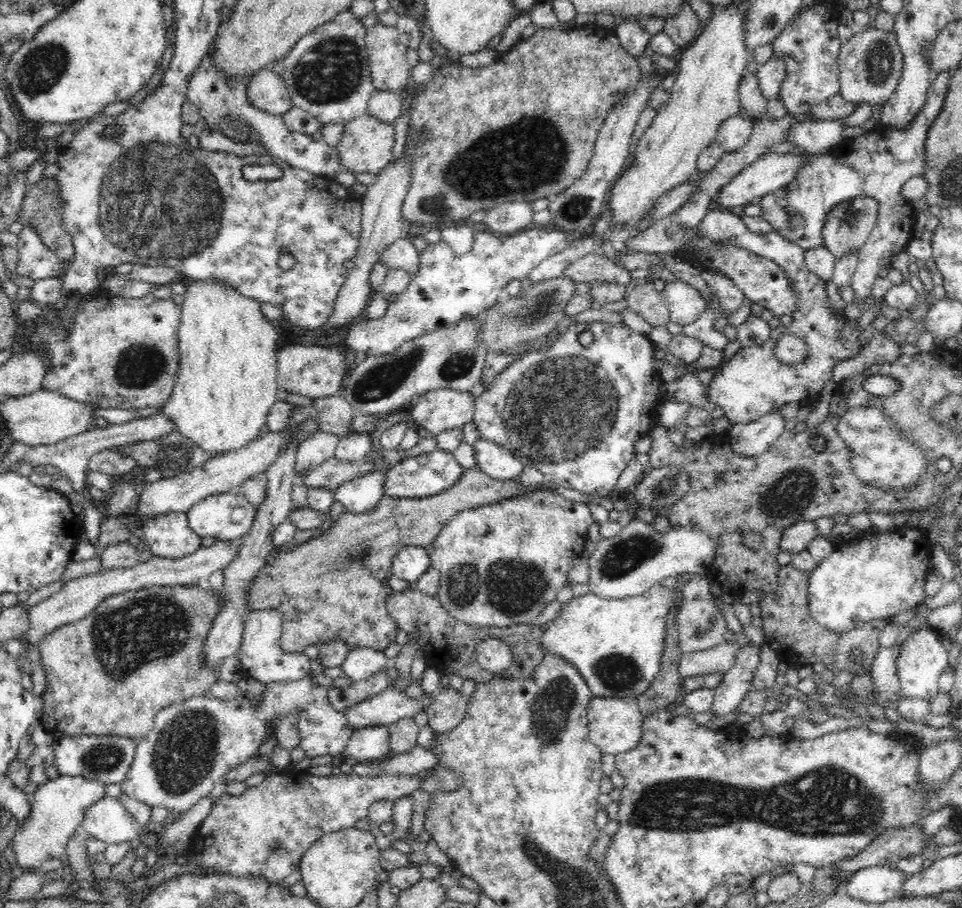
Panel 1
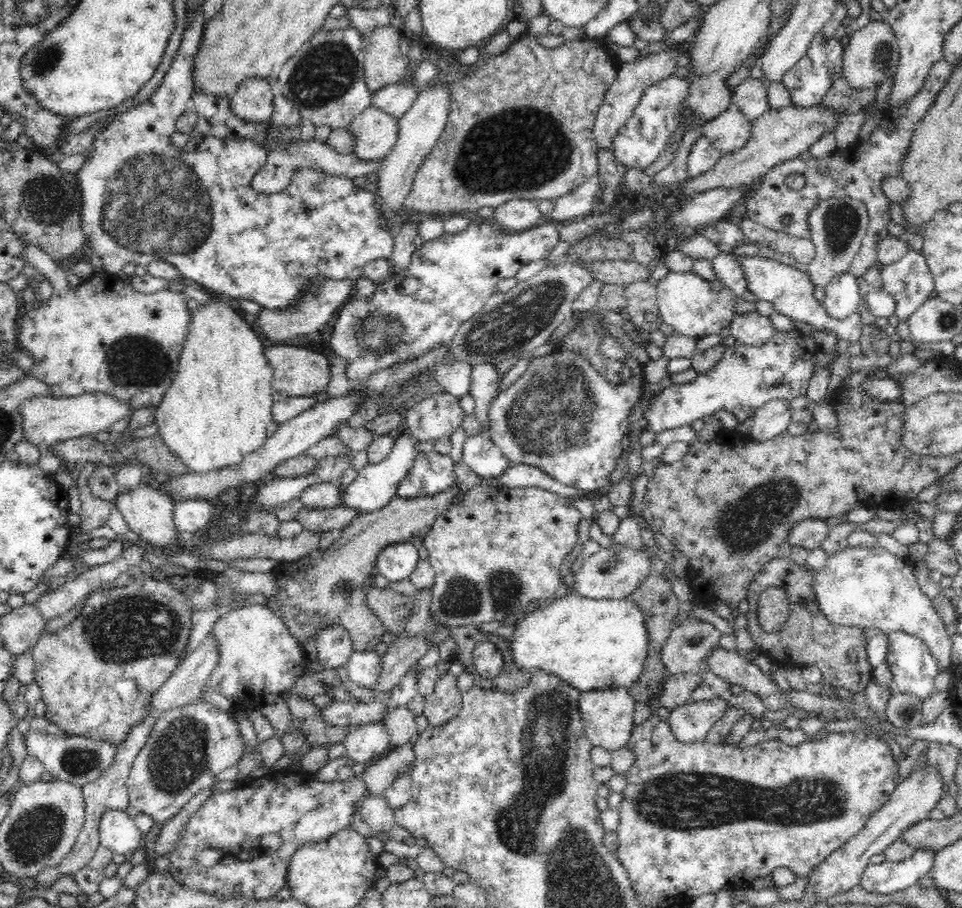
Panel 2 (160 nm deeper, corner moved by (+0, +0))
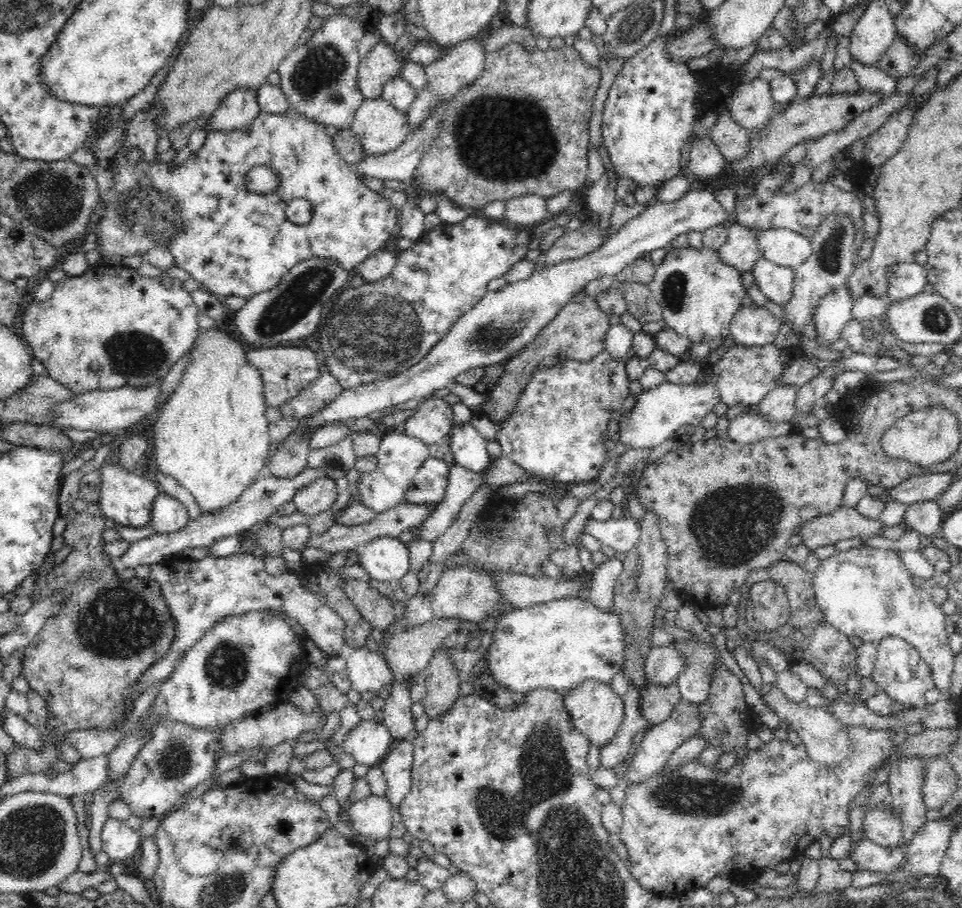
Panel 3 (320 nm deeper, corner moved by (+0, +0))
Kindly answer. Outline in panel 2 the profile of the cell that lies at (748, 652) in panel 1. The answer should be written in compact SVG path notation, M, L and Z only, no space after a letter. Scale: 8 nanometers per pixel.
M716 696L707 701L686 702L671 709L668 725L676 741L694 743L705 739L708 732L723 718L730 704Z

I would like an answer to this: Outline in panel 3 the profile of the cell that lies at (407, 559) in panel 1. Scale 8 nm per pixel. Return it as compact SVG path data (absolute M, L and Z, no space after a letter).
M398 537L369 540L356 551L359 553L357 564L374 580L396 585L410 571L408 547Z

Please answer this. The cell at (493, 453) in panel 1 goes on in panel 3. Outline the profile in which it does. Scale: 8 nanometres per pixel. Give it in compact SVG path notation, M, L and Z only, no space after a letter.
M470 423L452 425L444 442L450 448L454 460L462 468L470 471L484 471L491 465L491 453L487 450L487 440Z

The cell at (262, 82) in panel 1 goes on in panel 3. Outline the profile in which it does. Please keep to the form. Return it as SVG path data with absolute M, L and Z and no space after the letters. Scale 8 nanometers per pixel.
M257 89L234 90L224 97L204 130L210 132L243 129L252 124L260 112L262 110L258 105Z

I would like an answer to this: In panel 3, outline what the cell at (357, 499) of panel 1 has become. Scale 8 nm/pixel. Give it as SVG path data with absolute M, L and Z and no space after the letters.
M396 431L381 437L379 451L377 452L376 470L362 474L359 478L357 488L360 502L372 509L376 514L386 512L397 504L404 502L405 492L412 482L417 470L425 460L430 457L429 446L419 438Z

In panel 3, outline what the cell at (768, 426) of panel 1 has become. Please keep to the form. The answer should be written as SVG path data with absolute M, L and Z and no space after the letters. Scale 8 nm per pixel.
M796 385L777 386L774 391L768 392L756 412L774 424L789 422L796 414L795 404L799 389Z

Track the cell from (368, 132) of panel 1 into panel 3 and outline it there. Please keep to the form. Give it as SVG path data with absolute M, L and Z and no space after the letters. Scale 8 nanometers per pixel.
M380 97L377 99L364 98L360 108L356 109L350 130L360 140L366 155L372 156L393 152L399 148L406 141L411 127L406 113L400 112L400 109L394 108L388 100Z

